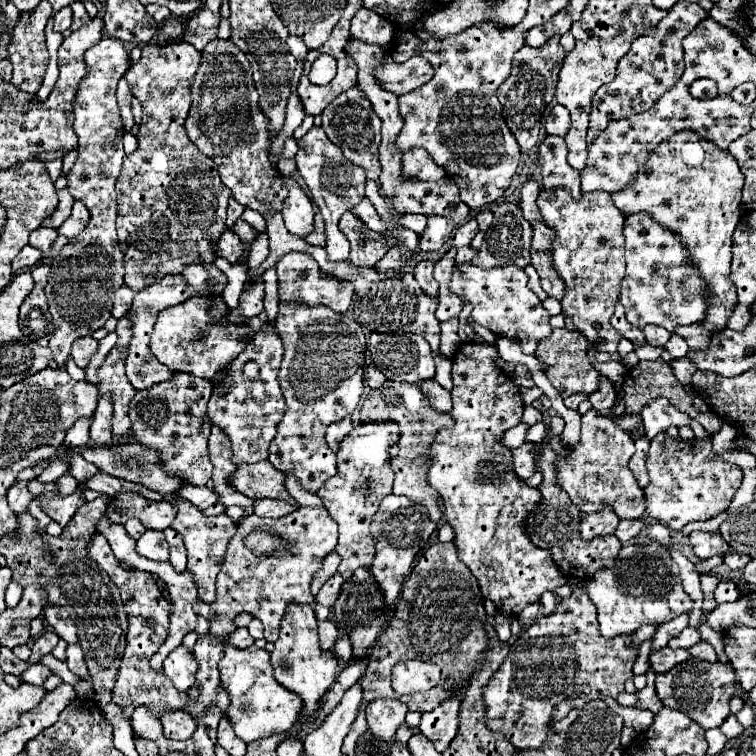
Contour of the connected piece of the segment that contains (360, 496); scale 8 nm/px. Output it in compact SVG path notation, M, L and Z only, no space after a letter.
M394 422L380 424L374 434L362 434L362 436L344 436L340 442L338 456L338 472L324 482L324 486L316 492L328 514L338 524L338 544L336 552L340 554L342 562L338 566L338 572L344 578L350 578L352 572L358 566L370 566L374 558L374 540L370 536L370 520L376 514L380 500L388 494L392 494L392 468L390 468L390 454L388 448L398 442L400 430Z

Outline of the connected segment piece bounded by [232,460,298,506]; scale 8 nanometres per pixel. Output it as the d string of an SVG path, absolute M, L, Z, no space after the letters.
M268 460L240 466L232 476L234 488L246 494L248 498L278 498L298 506L296 500L288 496L288 490L284 488L284 480L286 480L286 474L278 472Z

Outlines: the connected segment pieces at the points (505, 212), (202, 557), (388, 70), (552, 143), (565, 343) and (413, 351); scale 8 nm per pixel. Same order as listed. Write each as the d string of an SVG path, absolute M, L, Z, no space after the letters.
M500 202L494 208L494 220L492 220L490 228L486 230L478 256L472 258L472 262L482 268L504 266L504 264L514 264L514 266L524 268L530 264L530 242L532 242L532 228L530 228L528 220L522 216L520 206L516 202Z
M174 498L172 500L174 506L178 508L178 514L176 514L176 520L172 522L172 528L182 534L184 542L186 542L186 550L188 550L188 570L194 574L196 578L196 584L198 584L198 594L200 594L200 600L210 604L214 598L216 598L216 576L222 568L222 560L224 560L224 554L226 554L226 546L228 546L228 540L234 536L236 532L236 524L232 522L232 518L228 518L226 514L220 514L220 516L207 517L204 516L201 510L198 510L194 504L188 502L188 500L178 500Z
M412 56L404 64L396 64L392 58L388 58L382 66L376 68L374 76L386 90L400 96L426 84L434 76L434 70L422 56Z
M546 136L538 148L538 164L542 168L542 188L556 190L568 188L574 200L582 198L580 172L572 168L566 160L568 146L560 136Z
M556 328L550 338L542 340L536 348L536 356L548 364L546 376L552 382L552 386L562 394L562 398L570 394L592 394L600 386L600 372L596 372L588 360L588 340L582 332L572 332L568 328Z
M370 334L368 350L376 368L388 378L396 382L418 384L426 378L434 378L434 360L430 344L418 334Z

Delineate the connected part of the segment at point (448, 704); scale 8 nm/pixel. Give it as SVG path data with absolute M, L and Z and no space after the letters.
M452 696L434 710L422 714L420 732L434 742L434 748L438 752L444 752L458 732L458 706L460 696Z

